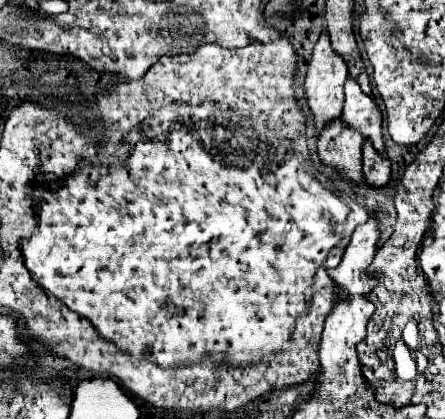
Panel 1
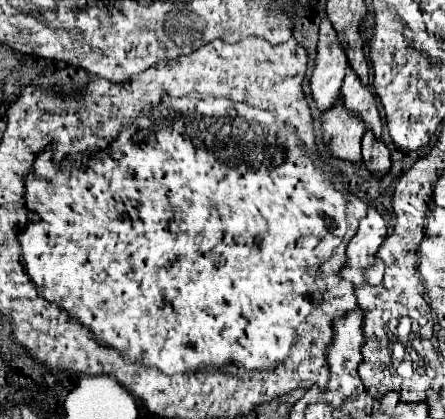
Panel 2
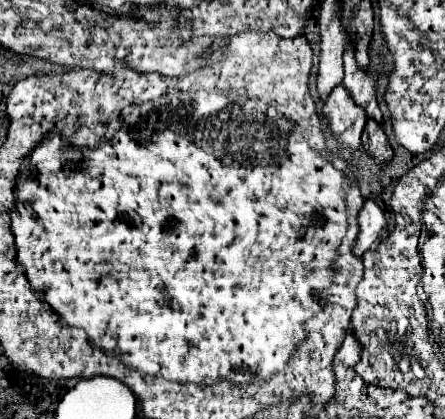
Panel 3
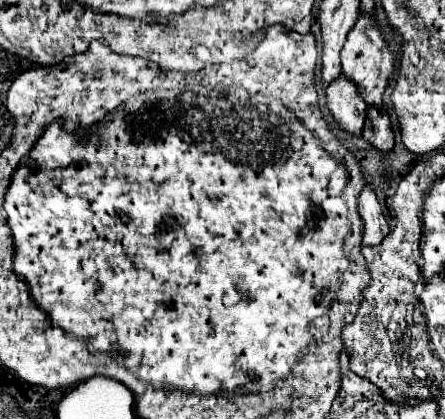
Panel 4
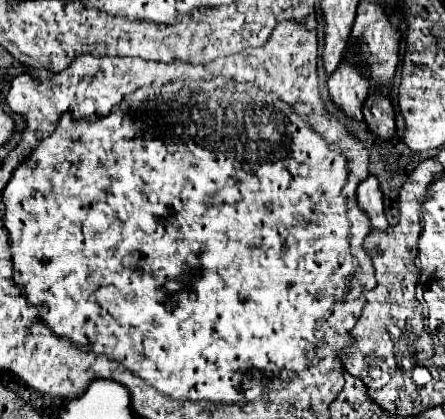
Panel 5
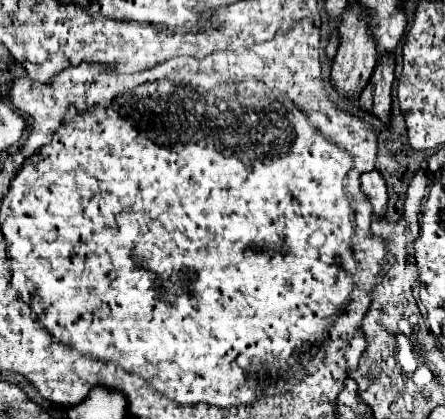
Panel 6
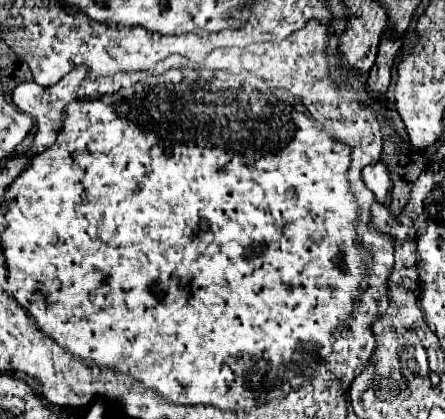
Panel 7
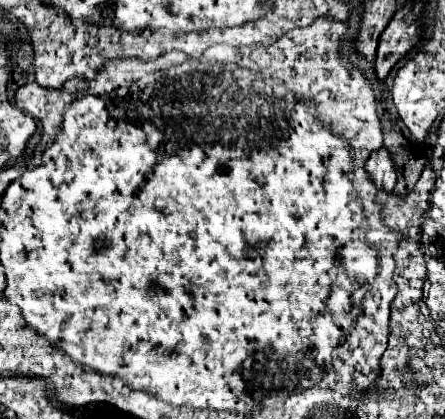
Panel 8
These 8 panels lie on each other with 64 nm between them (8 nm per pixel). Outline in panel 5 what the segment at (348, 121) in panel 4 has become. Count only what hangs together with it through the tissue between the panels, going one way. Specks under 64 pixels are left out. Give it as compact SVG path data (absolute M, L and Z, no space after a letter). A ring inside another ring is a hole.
M340 62L338 70L328 78L330 100L352 120L362 120L362 106L370 94L370 82L350 62Z

